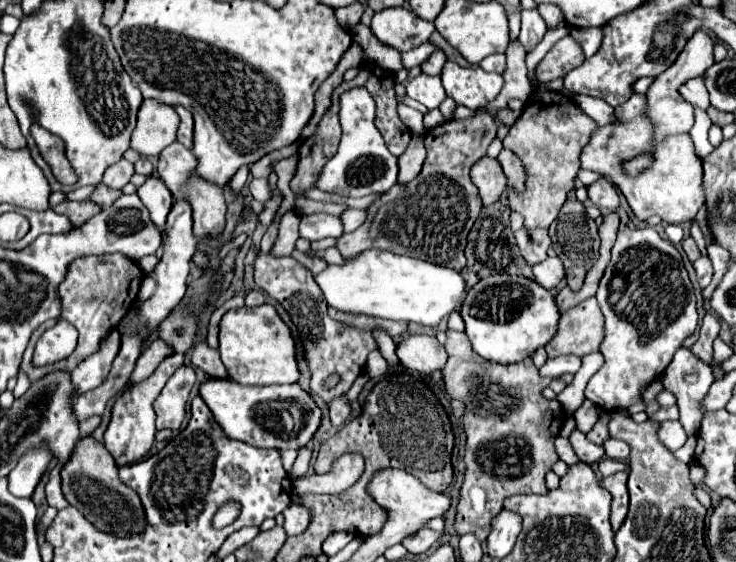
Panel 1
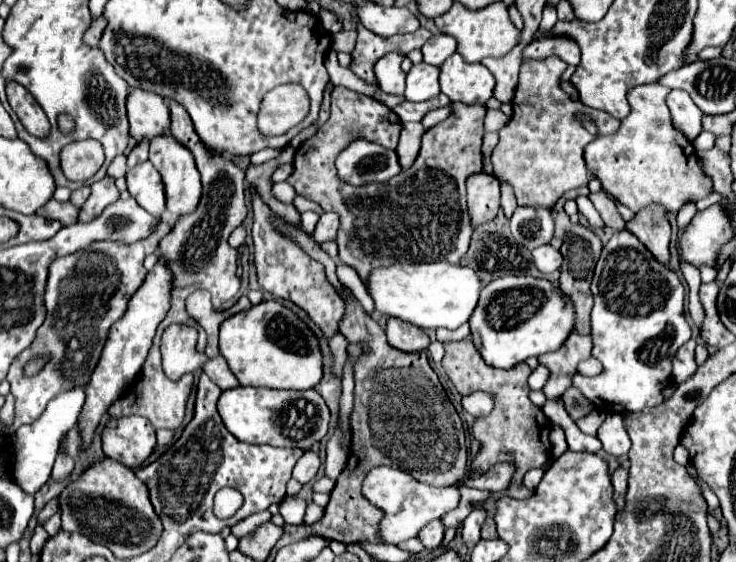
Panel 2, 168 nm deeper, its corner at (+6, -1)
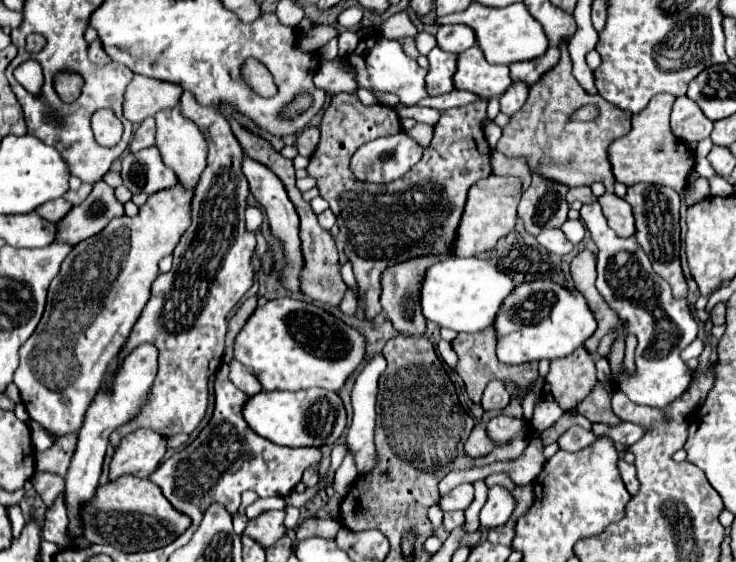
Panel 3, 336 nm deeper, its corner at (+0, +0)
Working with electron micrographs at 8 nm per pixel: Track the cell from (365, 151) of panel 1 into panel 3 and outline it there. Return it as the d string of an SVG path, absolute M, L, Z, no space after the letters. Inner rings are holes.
M401 131L361 145L351 157L351 171L361 181L389 183L403 177L421 155L423 149Z

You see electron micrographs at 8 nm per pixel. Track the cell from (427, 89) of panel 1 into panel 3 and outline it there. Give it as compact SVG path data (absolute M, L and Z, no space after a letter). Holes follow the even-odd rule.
M435 47L435 49L429 51L427 59L429 59L429 69L427 69L427 75L425 75L425 87L427 87L429 97L449 93L453 89L451 77L455 73L457 55L441 53L441 49Z

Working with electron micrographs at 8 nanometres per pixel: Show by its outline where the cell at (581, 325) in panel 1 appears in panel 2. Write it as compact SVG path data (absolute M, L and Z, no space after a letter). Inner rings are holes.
M573 332L563 344L563 348L559 348L557 352L539 356L541 366L549 370L549 380L543 386L543 394L549 400L561 398L565 390L571 388L571 380L577 374L577 364L581 360L591 358L591 348L593 348L591 336L581 336Z

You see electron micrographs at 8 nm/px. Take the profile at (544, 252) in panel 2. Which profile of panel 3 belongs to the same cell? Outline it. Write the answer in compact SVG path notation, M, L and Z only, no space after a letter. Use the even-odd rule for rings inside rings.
M545 229L545 231L537 237L537 241L539 241L545 249L549 249L551 253L555 253L555 255L559 255L559 257L563 257L563 255L567 255L567 253L573 251L573 245L565 239L565 235L563 235L561 229Z

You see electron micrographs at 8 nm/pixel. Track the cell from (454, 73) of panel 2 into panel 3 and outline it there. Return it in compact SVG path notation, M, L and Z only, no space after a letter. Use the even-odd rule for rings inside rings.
M473 45L471 49L459 53L453 85L455 89L471 91L481 99L499 97L507 89L507 85L511 85L509 67L487 63L481 49Z

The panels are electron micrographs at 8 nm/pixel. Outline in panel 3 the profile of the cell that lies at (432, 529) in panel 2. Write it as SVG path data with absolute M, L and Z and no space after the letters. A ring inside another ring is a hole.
M451 511L451 513L447 513L447 515L443 517L443 529L445 529L447 533L451 533L453 529L461 527L461 525L463 525L463 521L465 521L463 511Z

